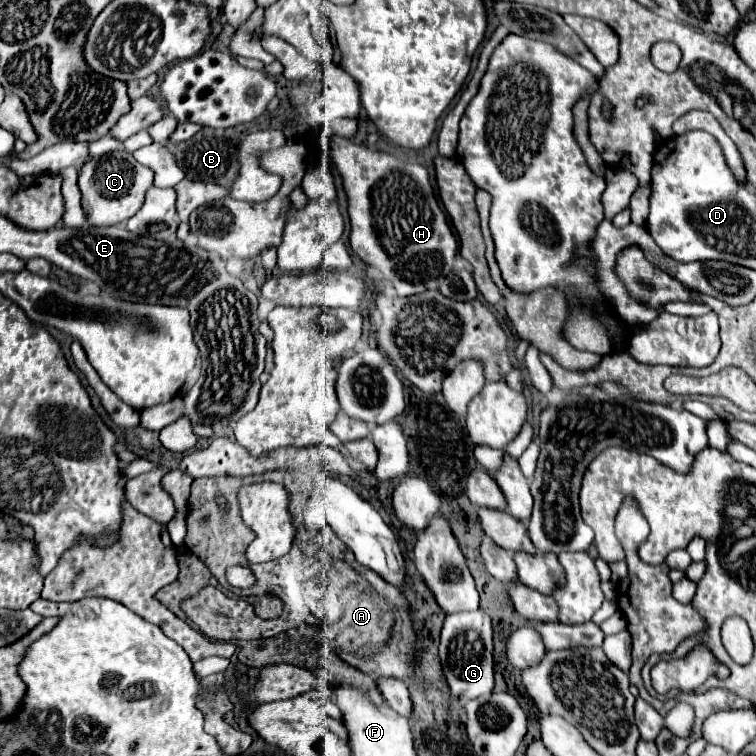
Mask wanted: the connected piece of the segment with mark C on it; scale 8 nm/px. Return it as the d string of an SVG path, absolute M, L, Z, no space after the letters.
M114 151L104 157L94 157L80 171L82 207L88 215L88 223L96 227L110 227L120 221L128 221L144 203L146 191L154 183L152 169L140 165L128 151Z

